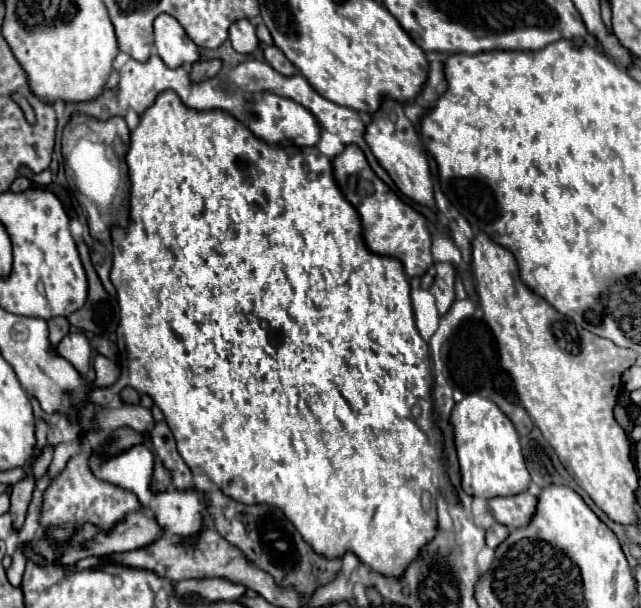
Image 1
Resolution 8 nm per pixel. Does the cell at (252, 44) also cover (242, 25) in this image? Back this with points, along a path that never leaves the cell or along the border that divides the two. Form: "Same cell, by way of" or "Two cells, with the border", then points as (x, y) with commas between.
Same cell, by way of (249, 38)

